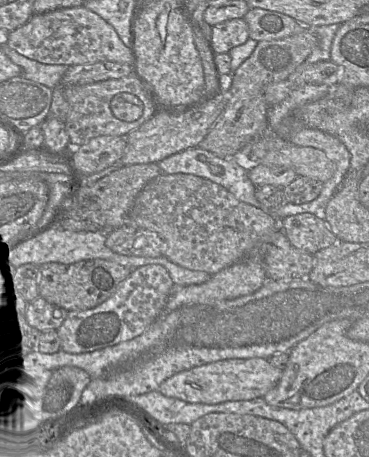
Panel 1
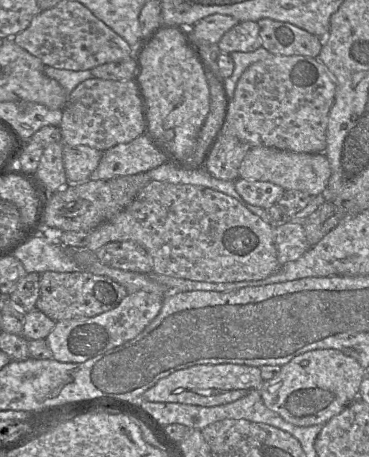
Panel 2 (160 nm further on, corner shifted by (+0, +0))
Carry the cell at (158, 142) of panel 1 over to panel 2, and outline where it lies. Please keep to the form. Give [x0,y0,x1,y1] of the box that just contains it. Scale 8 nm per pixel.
[89,133,169,180]

